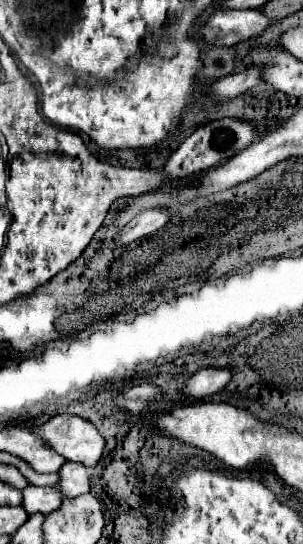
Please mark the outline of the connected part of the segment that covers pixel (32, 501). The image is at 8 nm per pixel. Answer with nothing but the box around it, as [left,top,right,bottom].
[22,487,64,515]

